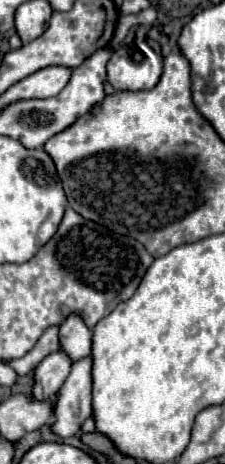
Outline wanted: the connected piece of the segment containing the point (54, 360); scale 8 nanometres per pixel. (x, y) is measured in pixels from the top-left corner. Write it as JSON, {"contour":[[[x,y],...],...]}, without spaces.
{"contour":[[[64,351],[48,355],[34,371],[32,397],[36,401],[50,401],[50,397],[56,397],[70,373],[70,365],[72,363]]]}

